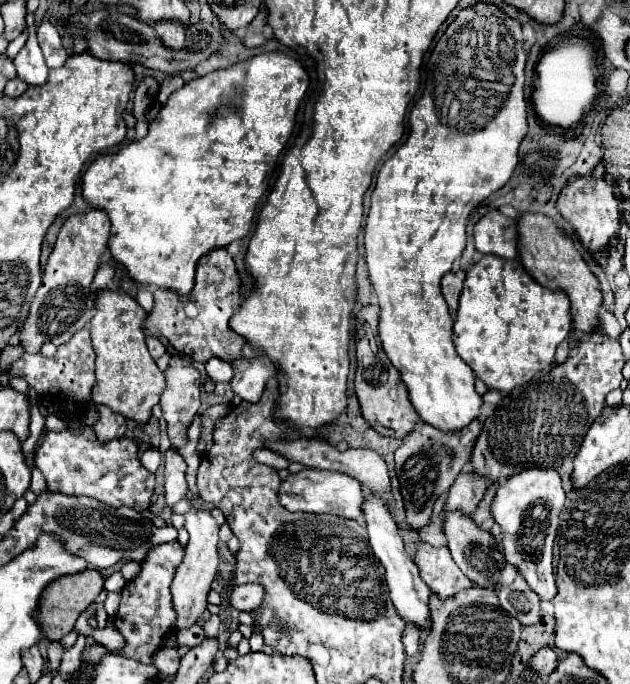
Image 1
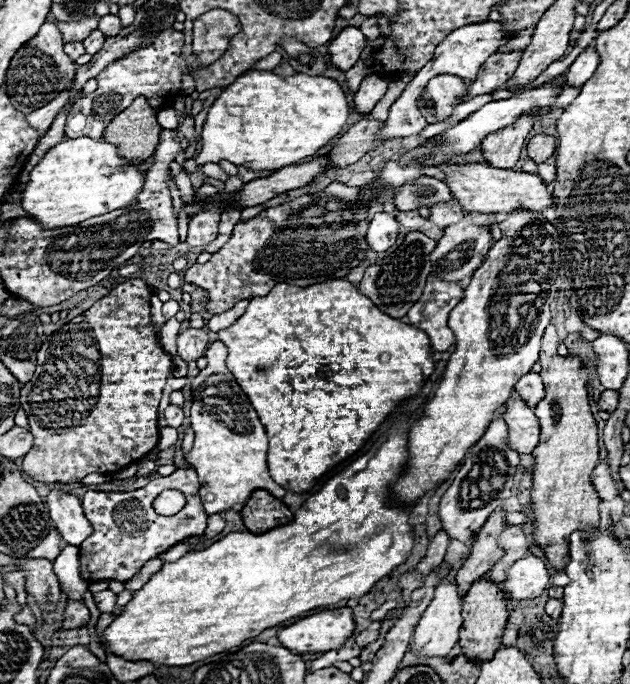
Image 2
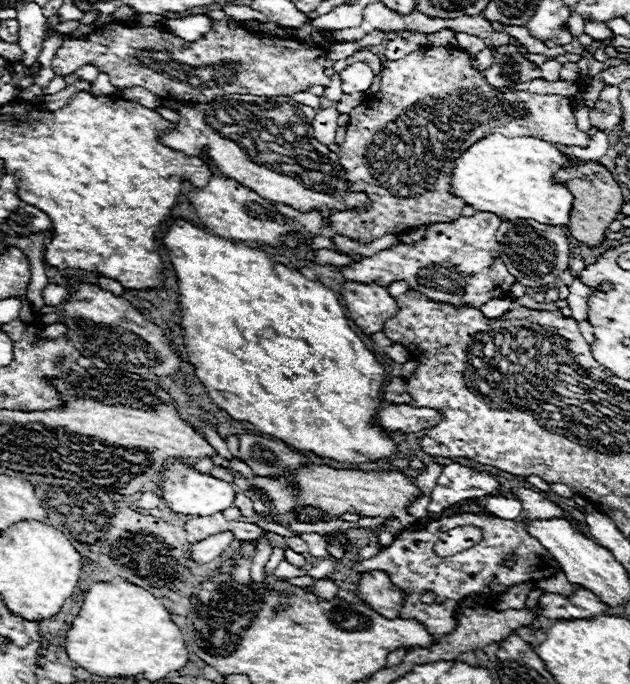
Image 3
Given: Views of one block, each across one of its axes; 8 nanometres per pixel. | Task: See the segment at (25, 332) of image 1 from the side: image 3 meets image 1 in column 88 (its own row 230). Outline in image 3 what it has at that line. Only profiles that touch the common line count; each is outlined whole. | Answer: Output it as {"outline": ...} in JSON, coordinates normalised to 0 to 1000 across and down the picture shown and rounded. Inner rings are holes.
{"outline":[[[340,254],[324,275],[308,275],[298,263],[289,263],[289,284],[302,292],[305,307],[314,313],[317,325],[337,339],[362,351],[384,351],[384,354],[410,354],[425,360],[448,360],[454,339],[473,339],[483,354],[489,357],[492,348],[511,339],[511,316],[505,310],[479,313],[451,298],[429,295],[413,289],[397,275],[384,272],[381,266],[359,260],[356,254]]]}

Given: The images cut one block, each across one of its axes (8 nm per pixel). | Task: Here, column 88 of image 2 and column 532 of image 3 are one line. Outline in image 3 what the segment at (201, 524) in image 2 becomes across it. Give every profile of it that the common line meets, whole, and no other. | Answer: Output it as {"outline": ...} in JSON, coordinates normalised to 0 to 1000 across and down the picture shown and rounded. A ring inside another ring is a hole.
{"outline":[[[810,713],[810,722],[816,722],[829,734],[829,751],[819,760],[800,760],[784,751],[746,751],[746,749],[730,749],[717,754],[695,754],[689,760],[679,760],[676,766],[651,766],[641,772],[629,789],[606,804],[600,813],[587,819],[575,819],[562,825],[562,833],[581,836],[590,830],[603,830],[616,839],[622,839],[622,851],[632,860],[648,863],[648,877],[641,889],[635,892],[635,904],[651,904],[663,906],[686,930],[702,930],[717,924],[724,915],[721,892],[727,889],[727,880],[746,868],[765,868],[775,871],[775,877],[787,877],[787,871],[800,868],[803,860],[832,854],[832,851],[851,851],[879,842],[889,836],[889,825],[873,813],[873,807],[835,775],[838,760],[873,760],[873,757],[898,757],[908,763],[908,769],[924,772],[921,763],[914,763],[902,749],[895,749],[889,740],[876,737],[873,731],[860,728],[860,722],[844,719],[838,713]],[[727,769],[752,769],[765,775],[765,789],[752,795],[746,804],[727,807],[721,813],[702,816],[692,813],[689,795],[692,795],[692,778],[711,778]],[[816,813],[819,827],[806,830],[797,822],[803,816]],[[686,863],[692,865],[692,880],[689,883],[670,883],[667,868]]]}

